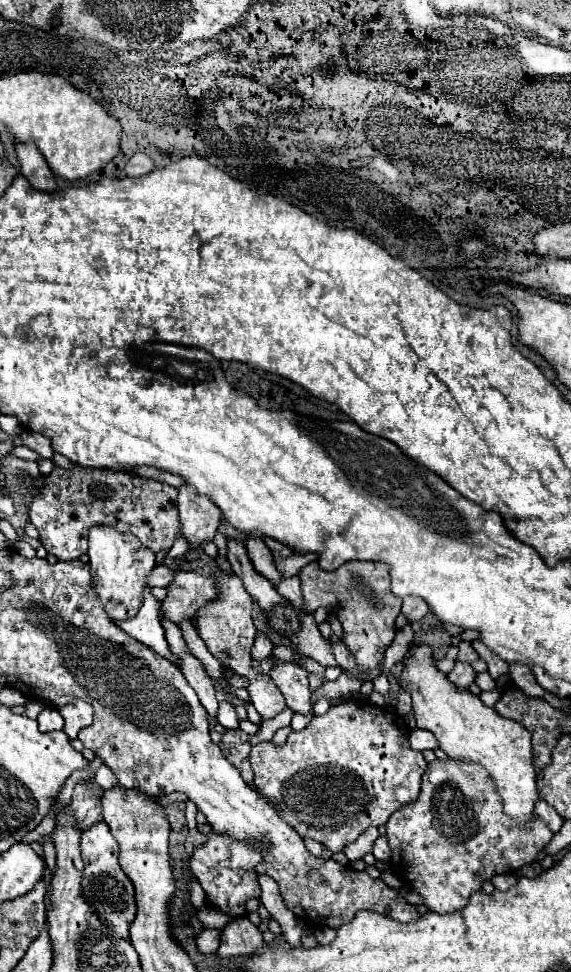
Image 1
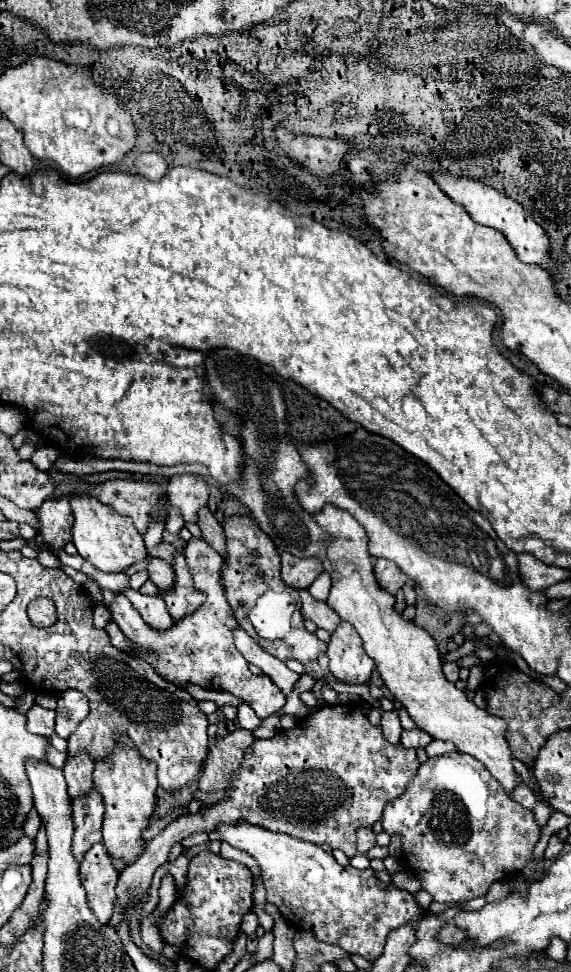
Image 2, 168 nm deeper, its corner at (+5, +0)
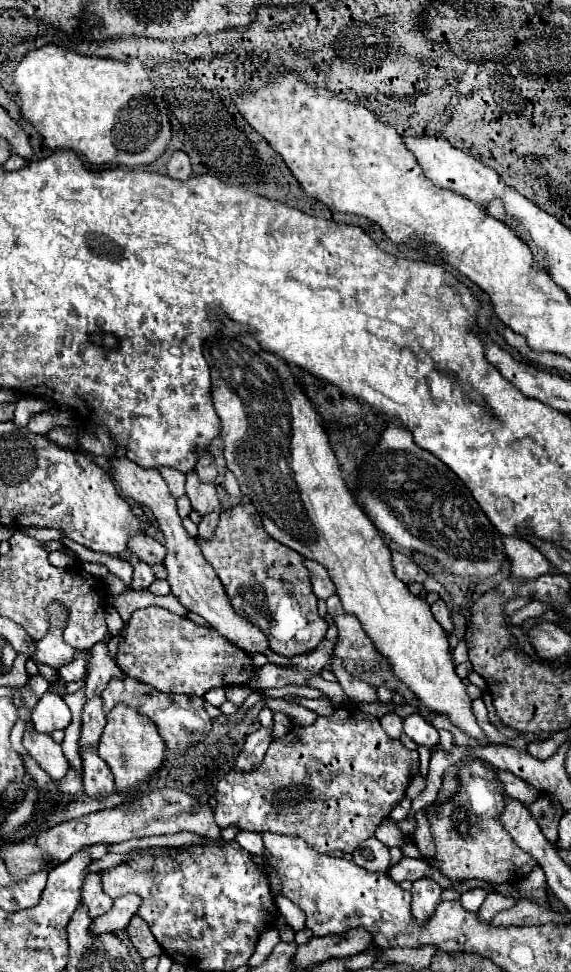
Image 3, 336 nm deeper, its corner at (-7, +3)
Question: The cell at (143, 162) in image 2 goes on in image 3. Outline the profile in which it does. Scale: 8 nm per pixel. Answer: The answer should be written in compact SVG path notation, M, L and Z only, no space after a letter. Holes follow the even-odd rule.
M176 151L172 155L172 159L168 161L166 165L166 173L172 177L172 179L188 179L192 175L192 165L190 165L190 157L184 153L184 151Z

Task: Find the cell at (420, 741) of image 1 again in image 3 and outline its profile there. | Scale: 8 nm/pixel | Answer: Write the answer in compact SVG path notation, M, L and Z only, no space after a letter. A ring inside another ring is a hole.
M418 713L408 715L404 719L404 733L414 739L418 745L426 747L436 747L438 745L438 731Z

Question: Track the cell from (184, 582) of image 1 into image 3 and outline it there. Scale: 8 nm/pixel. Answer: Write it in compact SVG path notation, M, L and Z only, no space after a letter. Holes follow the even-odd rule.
M136 533L132 535L132 539L128 539L128 547L132 553L138 555L140 561L154 565L154 563L162 563L166 557L166 549L164 545L160 545L156 539L152 539L146 533Z

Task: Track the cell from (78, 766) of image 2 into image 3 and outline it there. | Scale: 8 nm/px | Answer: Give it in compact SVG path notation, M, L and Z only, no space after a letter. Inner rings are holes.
M96 695L96 697L88 699L86 705L84 705L80 747L84 749L84 747L90 747L90 745L98 745L104 725L106 725L106 713L102 709L102 697Z

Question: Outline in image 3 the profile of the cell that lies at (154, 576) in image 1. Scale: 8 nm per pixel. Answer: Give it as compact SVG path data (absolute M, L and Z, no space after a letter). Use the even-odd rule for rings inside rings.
M138 561L134 565L134 573L132 573L132 587L130 589L148 589L148 585L154 581L154 573L150 569L148 563Z

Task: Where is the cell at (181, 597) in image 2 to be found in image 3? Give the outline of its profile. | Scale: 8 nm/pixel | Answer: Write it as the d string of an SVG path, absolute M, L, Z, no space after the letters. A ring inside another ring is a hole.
M110 457L110 473L114 477L114 481L118 483L120 491L126 497L132 497L138 503L144 503L146 507L152 509L164 539L166 539L166 559L164 565L168 569L168 583L172 593L178 597L178 601L188 609L194 611L198 615L202 615L208 623L212 623L214 629L218 629L220 635L224 635L230 643L234 643L236 647L240 647L246 653L260 653L264 649L268 649L266 637L262 635L262 631L256 631L256 625L248 625L248 621L240 615L236 615L236 611L232 609L224 587L220 583L220 579L216 577L214 569L206 563L206 559L200 553L200 547L196 543L196 539L192 539L186 529L182 527L182 519L176 511L176 499L170 495L164 479L160 477L160 473L156 469L144 469L136 463L132 463L126 457Z

